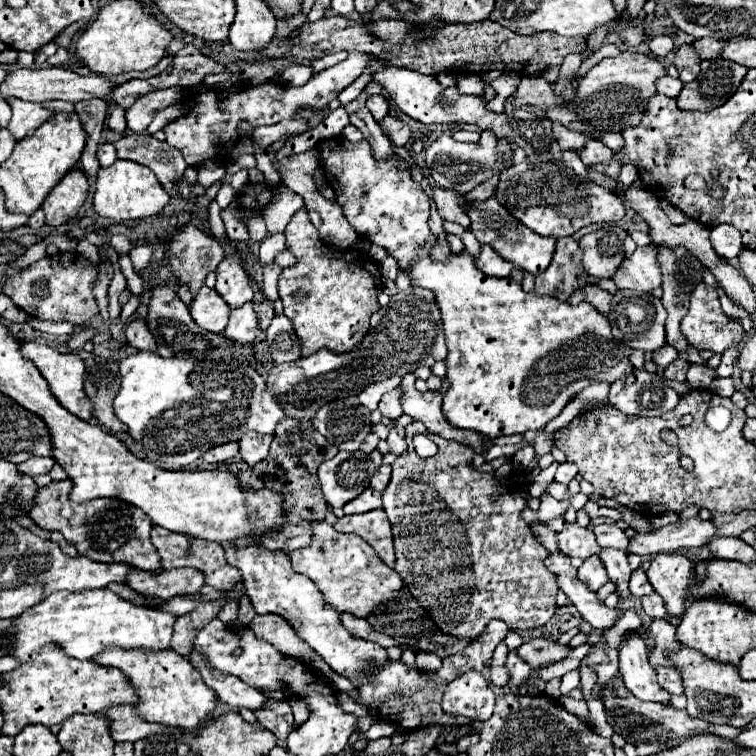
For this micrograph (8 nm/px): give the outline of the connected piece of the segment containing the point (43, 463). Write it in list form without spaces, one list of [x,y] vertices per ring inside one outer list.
[[[31,457],[23,463],[17,465],[17,469],[29,477],[37,477],[37,475],[45,475],[51,471],[51,467],[55,465],[53,457]]]

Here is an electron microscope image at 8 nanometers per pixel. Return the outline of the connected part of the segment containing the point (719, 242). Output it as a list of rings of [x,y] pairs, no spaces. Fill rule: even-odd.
[[[717,225],[711,229],[711,245],[717,251],[717,255],[733,259],[743,249],[741,233],[733,225]]]

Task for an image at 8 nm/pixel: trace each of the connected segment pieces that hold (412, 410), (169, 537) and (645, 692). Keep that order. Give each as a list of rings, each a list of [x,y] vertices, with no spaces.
[[[407,373],[407,377],[403,377],[399,389],[403,391],[403,397],[401,397],[401,407],[403,411],[425,423],[425,427],[431,431],[431,433],[437,433],[441,437],[449,437],[449,439],[455,439],[459,443],[465,443],[465,445],[471,445],[477,453],[485,453],[483,445],[489,441],[489,439],[483,439],[479,433],[475,431],[467,431],[467,429],[455,429],[447,423],[447,419],[443,417],[443,411],[441,411],[441,393],[437,391],[427,391],[427,393],[421,393],[415,389],[415,375],[413,373]]]
[[[153,527],[151,531],[151,541],[157,547],[159,555],[161,555],[161,563],[163,569],[171,569],[171,567],[195,567],[199,571],[205,573],[205,583],[219,589],[219,591],[229,591],[237,581],[241,581],[241,573],[239,569],[231,567],[225,561],[225,551],[219,543],[213,541],[199,541],[195,537],[187,537],[181,533],[171,533],[169,529],[163,527]]]
[[[627,631],[619,643],[619,673],[637,699],[669,703],[671,695],[657,683],[657,673],[647,661],[647,647],[639,631]]]

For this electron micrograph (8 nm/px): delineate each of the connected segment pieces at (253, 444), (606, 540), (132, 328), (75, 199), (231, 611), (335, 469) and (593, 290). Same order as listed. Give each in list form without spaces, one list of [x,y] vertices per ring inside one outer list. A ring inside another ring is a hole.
[[[247,431],[241,439],[239,439],[239,447],[241,447],[241,457],[247,465],[255,465],[259,461],[263,461],[269,453],[269,445],[273,441],[273,435],[261,435],[255,431]]]
[[[601,523],[601,525],[595,525],[595,527],[591,527],[591,529],[593,529],[593,533],[595,533],[599,545],[627,551],[629,539],[625,537],[623,529],[619,529],[617,525],[613,525],[613,523]]]
[[[133,317],[131,323],[127,325],[127,343],[137,347],[139,351],[157,351],[157,341],[155,341],[155,335],[151,333],[149,325],[145,319],[139,319],[139,317]]]
[[[71,169],[59,183],[53,187],[53,191],[45,197],[41,209],[45,213],[47,225],[63,225],[69,219],[73,219],[87,199],[89,193],[89,181],[87,175],[79,169]]]
[[[229,601],[229,603],[219,611],[217,617],[221,617],[223,623],[233,623],[233,621],[237,621],[237,611],[239,611],[237,601]]]
[[[339,451],[317,469],[321,491],[331,507],[343,507],[347,501],[355,499],[365,487],[369,487],[373,473],[375,465],[363,451]]]
[[[589,283],[589,285],[583,287],[583,293],[585,293],[585,301],[591,303],[597,311],[601,311],[603,315],[609,313],[609,309],[611,309],[611,299],[613,299],[613,295],[611,295],[609,291],[605,291],[605,289]]]

